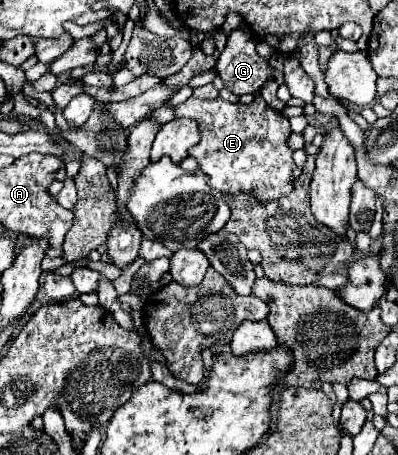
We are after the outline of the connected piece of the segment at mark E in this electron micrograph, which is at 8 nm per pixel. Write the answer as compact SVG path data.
M257 96L251 104L231 104L227 100L215 98L215 100L199 100L199 98L189 98L187 102L175 106L175 118L191 118L199 124L201 132L201 142L195 144L189 150L189 156L199 162L199 168L209 176L209 186L223 192L223 194L239 194L247 192L257 202L265 204L271 200L277 200L281 196L287 196L293 192L293 150L287 146L287 140L291 136L289 120L269 108L261 96Z

